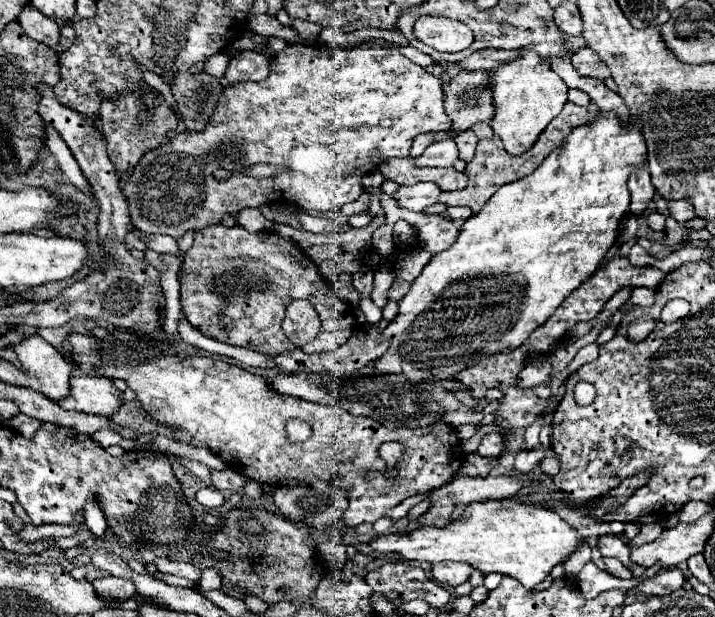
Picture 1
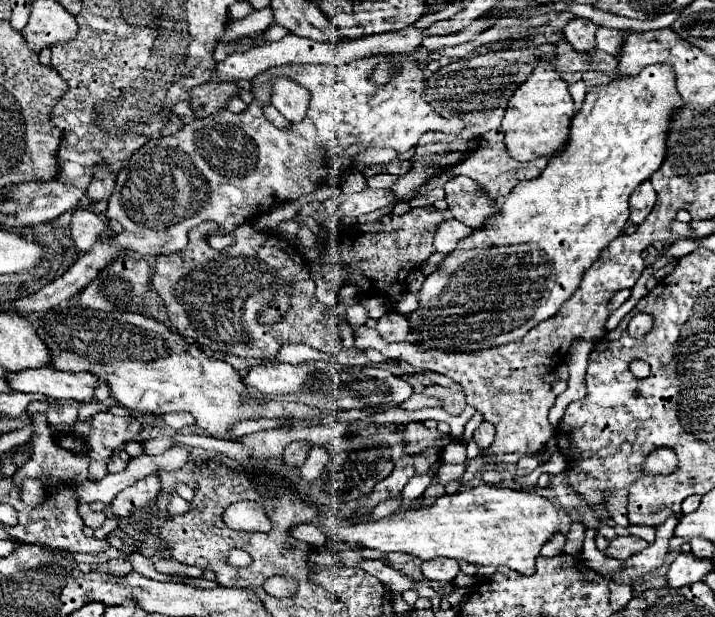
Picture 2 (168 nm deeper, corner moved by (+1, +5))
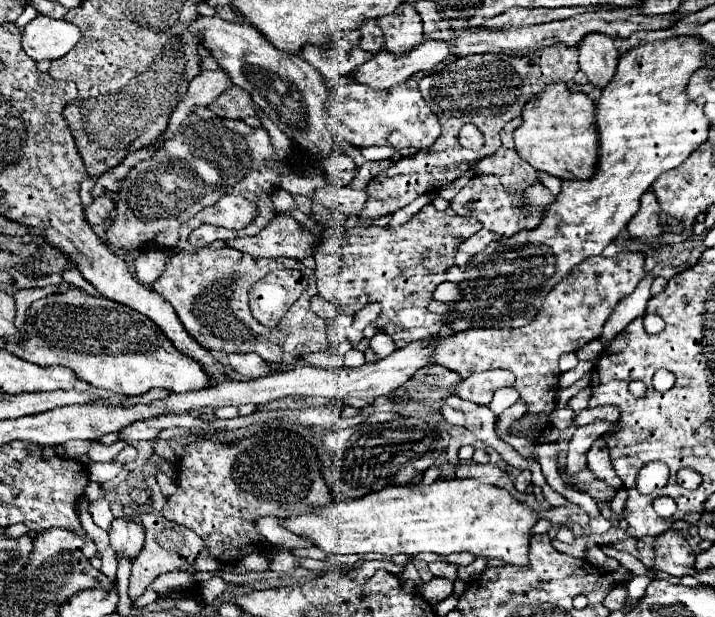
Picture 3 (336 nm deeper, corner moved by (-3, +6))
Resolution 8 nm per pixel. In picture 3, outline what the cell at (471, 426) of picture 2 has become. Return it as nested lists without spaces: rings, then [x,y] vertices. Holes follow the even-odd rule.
[[[502,387],[495,391],[489,409],[497,416],[519,400],[519,393],[512,387]]]

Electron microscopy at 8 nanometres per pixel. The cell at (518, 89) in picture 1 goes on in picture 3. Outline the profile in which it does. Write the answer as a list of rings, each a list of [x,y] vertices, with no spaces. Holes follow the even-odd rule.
[[[551,82],[537,98],[523,106],[523,124],[513,132],[517,154],[533,168],[557,178],[589,178],[597,162],[597,134],[593,124],[593,100],[583,92],[571,92],[565,82]]]

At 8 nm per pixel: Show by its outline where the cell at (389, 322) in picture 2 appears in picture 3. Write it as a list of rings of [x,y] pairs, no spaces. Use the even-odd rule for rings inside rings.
[[[377,334],[373,340],[371,340],[371,348],[373,352],[377,354],[377,360],[393,354],[393,350],[397,350],[393,338],[389,338],[389,334]]]

